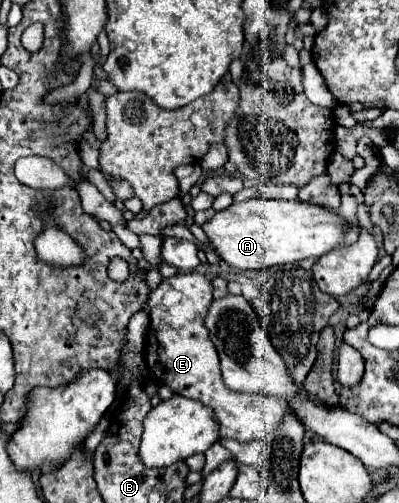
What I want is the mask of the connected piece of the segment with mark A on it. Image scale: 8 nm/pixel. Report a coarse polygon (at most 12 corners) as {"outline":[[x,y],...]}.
{"outline":[[234,202],[204,222],[236,270],[320,258],[352,244],[332,210]]}

